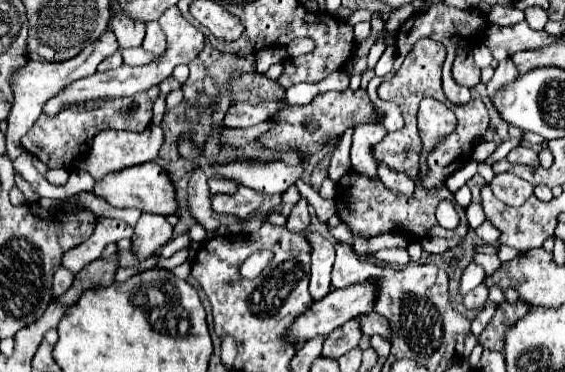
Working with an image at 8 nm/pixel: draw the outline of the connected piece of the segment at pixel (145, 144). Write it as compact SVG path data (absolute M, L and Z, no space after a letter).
M160 125L148 127L144 133L130 133L130 131L102 131L96 135L90 153L86 158L78 161L76 171L86 171L92 175L95 180L101 179L105 174L116 173L116 169L126 169L132 165L142 165L148 161L154 161L158 157L158 151L164 143L164 131Z

